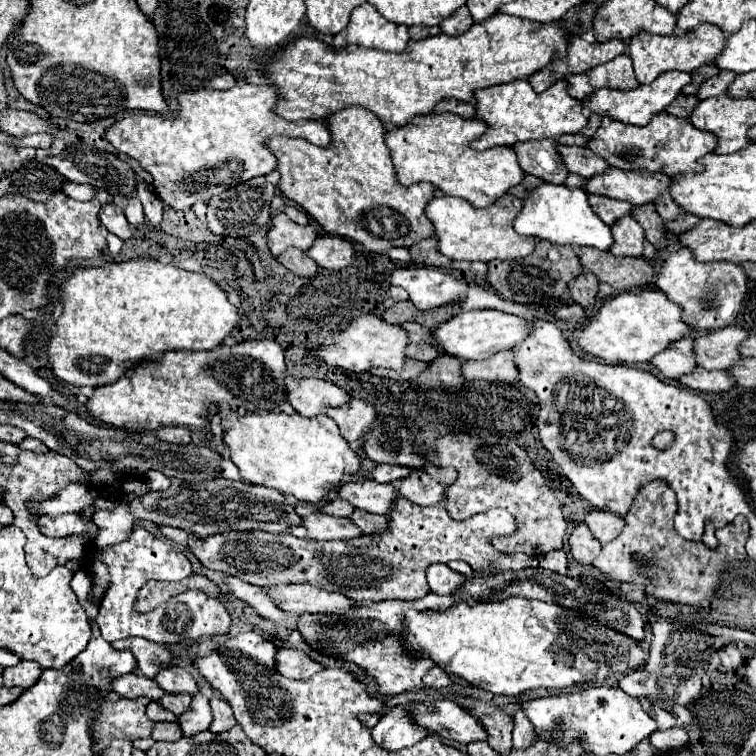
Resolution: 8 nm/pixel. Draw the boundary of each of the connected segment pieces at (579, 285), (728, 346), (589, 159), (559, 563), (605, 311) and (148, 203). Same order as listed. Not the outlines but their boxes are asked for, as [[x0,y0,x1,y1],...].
[[569,273,599,313],[695,325,749,369],[559,145,611,179],[541,551,568,576],[575,289,695,363],[139,181,163,225]]

